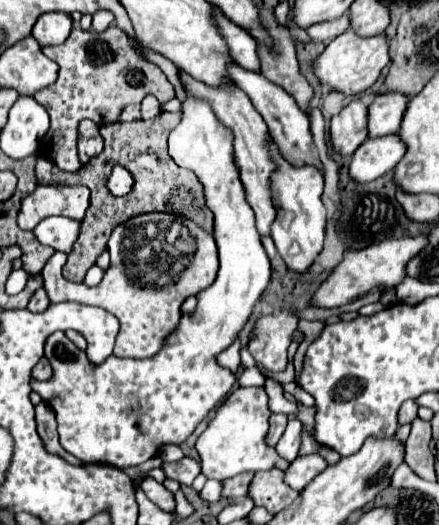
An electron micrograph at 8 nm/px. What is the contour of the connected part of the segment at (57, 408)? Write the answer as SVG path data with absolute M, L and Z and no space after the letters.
M184 85L184 101L182 101L182 121L172 129L168 137L168 153L176 161L176 165L184 169L192 169L204 185L206 205L214 213L214 239L220 253L220 271L216 281L198 293L198 307L192 315L182 315L178 329L166 339L164 349L150 359L120 359L110 355L102 365L92 365L86 359L86 353L80 351L62 331L56 331L46 339L44 355L48 357L54 377L50 381L32 379L32 391L36 391L42 401L46 401L58 421L60 445L78 457L84 463L108 463L118 469L128 469L142 465L152 459L158 451L158 445L174 443L180 445L186 441L196 425L230 393L236 383L236 375L216 363L216 355L224 351L246 325L258 297L270 283L270 261L262 247L260 235L254 225L254 211L246 203L246 191L242 181L238 179L238 165L234 163L232 151L232 131L224 127L206 99L194 97Z

